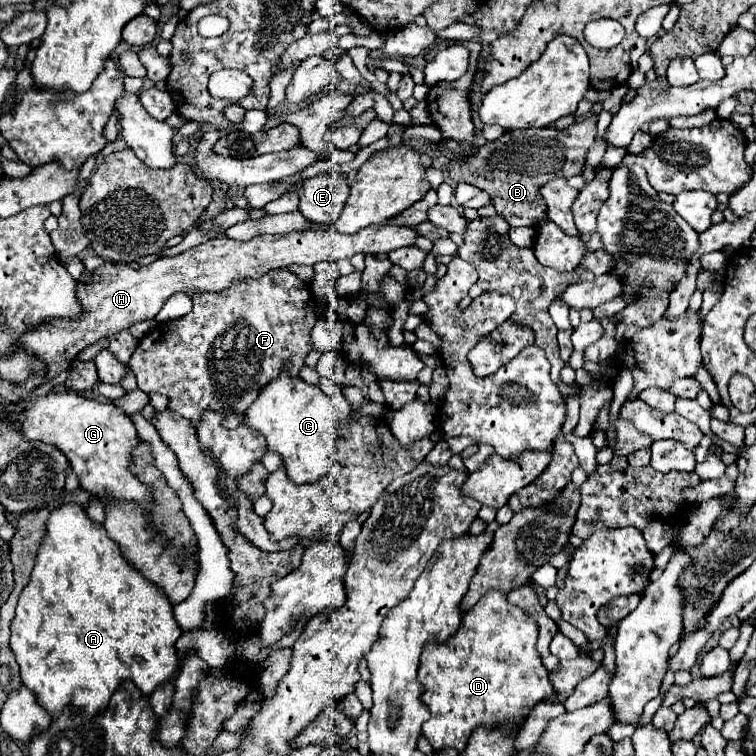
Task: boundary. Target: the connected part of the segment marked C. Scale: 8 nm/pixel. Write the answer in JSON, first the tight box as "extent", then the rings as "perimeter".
{"extent":[245,371,337,483],"perimeter":[[[287,371],[279,379],[271,381],[255,399],[245,413],[247,425],[265,437],[269,451],[279,453],[287,475],[293,483],[317,483],[329,475],[335,463],[335,441],[337,441],[337,409],[329,397],[313,385],[303,383],[299,377],[291,379]]]}

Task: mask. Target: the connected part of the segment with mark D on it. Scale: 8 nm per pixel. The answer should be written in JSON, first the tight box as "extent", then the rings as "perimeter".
{"extent":[419,591,553,747],"perimeter":[[[489,591],[461,621],[457,633],[445,643],[427,643],[423,663],[419,667],[419,683],[423,685],[421,701],[427,705],[431,719],[423,723],[423,735],[435,747],[467,747],[475,727],[499,727],[509,737],[515,737],[523,727],[533,705],[553,693],[551,673],[541,663],[535,649],[539,625],[519,607],[511,605],[499,591]]]}

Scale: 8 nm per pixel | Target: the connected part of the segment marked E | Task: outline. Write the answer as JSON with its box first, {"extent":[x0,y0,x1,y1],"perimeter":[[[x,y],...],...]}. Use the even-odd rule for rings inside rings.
{"extent":[299,173,349,225],"perimeter":[[[323,173],[303,181],[299,211],[315,225],[333,225],[349,197],[349,183],[335,173]]]}

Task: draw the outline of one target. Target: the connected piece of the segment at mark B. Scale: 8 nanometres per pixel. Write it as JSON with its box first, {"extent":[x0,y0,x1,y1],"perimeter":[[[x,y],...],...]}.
{"extent":[449,115,597,227],"perimeter":[[[591,115],[567,129],[545,127],[543,131],[509,131],[501,139],[473,149],[467,157],[453,159],[449,177],[455,183],[469,183],[491,195],[497,213],[511,227],[531,227],[545,217],[539,187],[557,177],[581,173],[581,157],[597,137],[597,117]]]}

